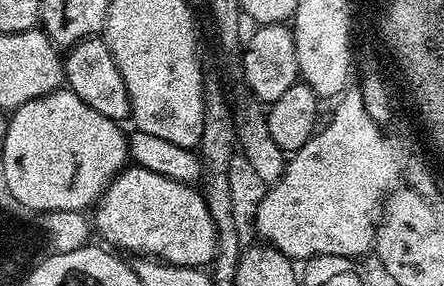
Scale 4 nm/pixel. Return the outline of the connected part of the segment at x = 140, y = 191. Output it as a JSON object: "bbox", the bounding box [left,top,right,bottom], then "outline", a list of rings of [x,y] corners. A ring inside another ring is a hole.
{"bbox":[91,166,217,269],"outline":[[[126,166],[109,182],[93,213],[91,223],[96,234],[98,231],[110,248],[121,253],[130,251],[133,257],[152,257],[162,263],[205,269],[217,252],[215,221],[211,221],[204,194],[196,186],[171,181],[171,177],[151,173],[151,169]]]}

